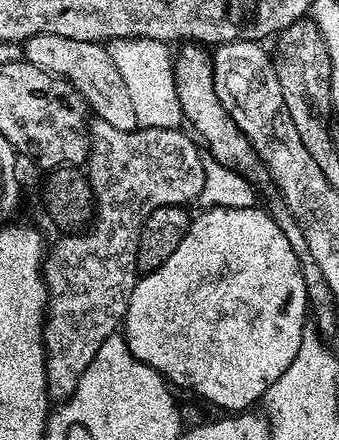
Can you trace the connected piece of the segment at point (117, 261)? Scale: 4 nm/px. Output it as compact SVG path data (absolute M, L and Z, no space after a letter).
M93 116L88 123L88 134L92 136L90 143L90 151L88 152L88 160L86 162L86 172L88 182L92 185L92 193L96 197L96 211L91 226L75 235L64 235L59 239L60 242L56 246L47 250L44 259L44 281L48 285L48 311L44 322L44 353L46 356L45 365L48 371L48 395L49 398L66 399L78 387L78 379L86 371L86 367L90 363L90 359L94 359L94 355L98 355L98 347L102 347L102 343L106 343L106 339L112 333L117 332L121 328L122 322L126 314L128 314L128 304L130 303L130 295L134 291L134 287L138 284L138 270L136 260L138 259L138 243L140 242L140 229L146 223L146 219L151 213L159 213L161 209L169 207L184 207L189 203L187 201L196 201L200 193L204 189L204 157L199 144L187 132L183 133L183 128L174 129L146 129L137 127L131 131L118 131L118 127L110 127L110 123L106 123L106 119Z

